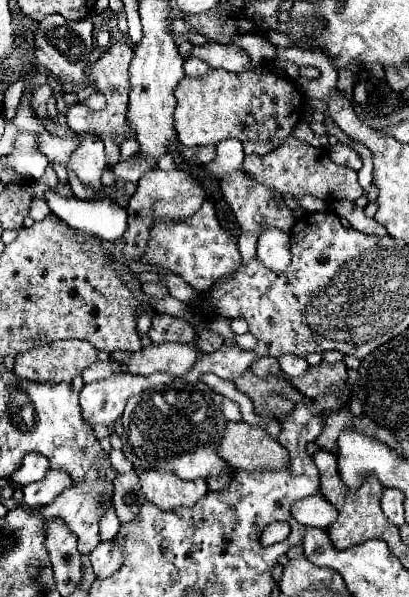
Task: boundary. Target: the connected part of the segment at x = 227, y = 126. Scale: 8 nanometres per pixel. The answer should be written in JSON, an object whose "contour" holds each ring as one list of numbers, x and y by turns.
{"contour":[[267,64,245,68,245,72,209,70,201,78,183,78,175,88,175,130,185,146,217,144,227,138,271,142,273,148,293,132,303,114,303,94,287,78,277,76]]}

